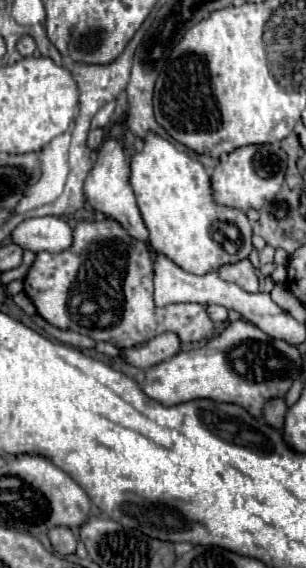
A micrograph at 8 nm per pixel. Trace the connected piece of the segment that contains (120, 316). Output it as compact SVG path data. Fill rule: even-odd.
M106 218L100 222L80 222L74 228L74 244L58 254L38 252L34 264L30 266L24 292L34 302L36 312L52 326L62 330L74 330L90 336L96 342L110 342L118 348L130 348L140 342L152 340L164 332L176 332L182 342L198 342L210 338L214 332L212 320L206 314L204 304L168 304L158 308L154 304L154 286L152 286L152 252L142 244L132 240L126 230Z

